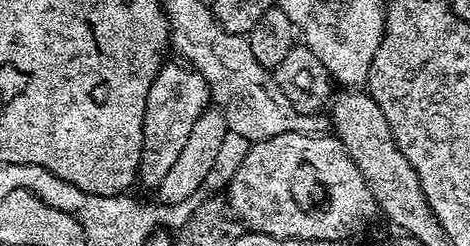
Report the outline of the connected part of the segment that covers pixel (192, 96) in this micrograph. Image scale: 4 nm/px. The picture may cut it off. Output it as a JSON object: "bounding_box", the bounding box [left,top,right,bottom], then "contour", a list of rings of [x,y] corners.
{"bounding_box":[137,60,210,188],"contour":[[[169,60],[162,65],[147,92],[147,104],[143,112],[143,148],[137,169],[140,185],[156,188],[163,184],[167,172],[171,172],[175,160],[179,160],[183,153],[195,120],[199,120],[201,113],[210,109],[210,106],[209,86],[199,71],[180,60]]]}

